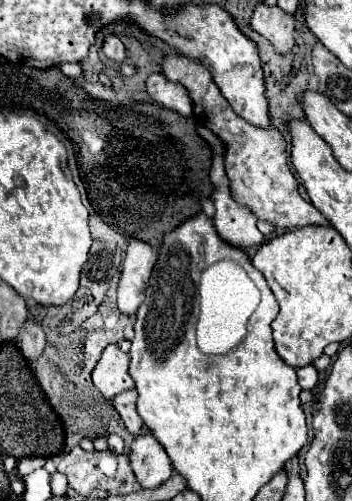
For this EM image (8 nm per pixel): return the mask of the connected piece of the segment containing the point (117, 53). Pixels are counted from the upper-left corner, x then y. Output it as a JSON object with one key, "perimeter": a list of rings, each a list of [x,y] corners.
{"perimeter":[[[109,36],[109,38],[105,38],[103,52],[105,52],[105,56],[107,56],[109,60],[119,62],[119,64],[123,64],[123,62],[125,62],[125,58],[127,58],[125,46],[123,46],[123,42],[121,42],[117,36]]]}

